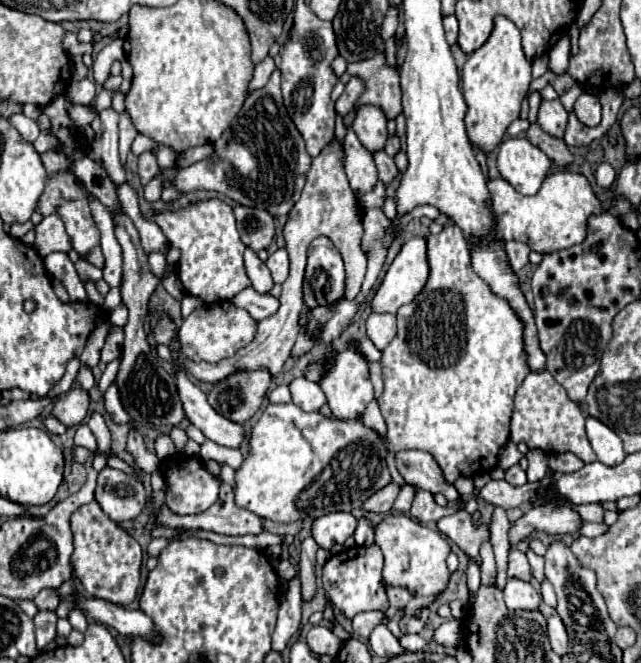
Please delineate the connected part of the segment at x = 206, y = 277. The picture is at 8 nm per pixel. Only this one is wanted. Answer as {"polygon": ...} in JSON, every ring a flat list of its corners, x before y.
{"polygon":[[209,200,179,212,163,212,153,220,159,224,169,244,181,250,177,272,187,294,201,298,205,304,213,304,231,300,231,296,237,296,243,288,251,286,243,264,245,244,239,238,231,206,221,200]]}

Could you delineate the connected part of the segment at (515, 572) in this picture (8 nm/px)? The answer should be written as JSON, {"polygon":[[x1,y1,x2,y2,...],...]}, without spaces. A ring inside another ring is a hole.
{"polygon":[[511,548,509,550,509,568,507,568,509,578,519,578,519,580,529,580,531,578,531,568,527,562,525,552]]}

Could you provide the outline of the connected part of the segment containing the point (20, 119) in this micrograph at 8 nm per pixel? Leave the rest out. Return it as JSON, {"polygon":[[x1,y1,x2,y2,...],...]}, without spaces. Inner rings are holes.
{"polygon":[[15,114,15,116,11,116,9,122,15,124,15,128,19,130,19,134,21,134,25,140,29,140,29,142,35,142,35,138,37,138,39,132,41,132,39,126,37,126,31,118,27,118,27,116,23,116,23,114]]}

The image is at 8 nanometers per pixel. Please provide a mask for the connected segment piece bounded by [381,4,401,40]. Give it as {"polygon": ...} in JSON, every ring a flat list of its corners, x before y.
{"polygon":[[389,4,387,16,385,16,385,20,383,20,383,28,381,28,381,36,383,36,383,40,395,36,395,30,397,30,397,16,399,16,399,14,401,14,399,6]]}

